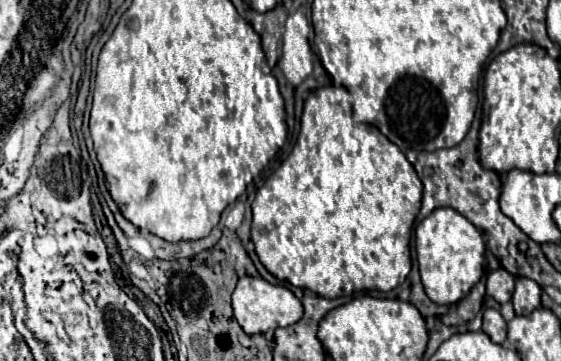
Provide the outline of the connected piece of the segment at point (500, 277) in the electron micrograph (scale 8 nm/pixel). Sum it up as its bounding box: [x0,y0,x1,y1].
[486,269,515,305]

